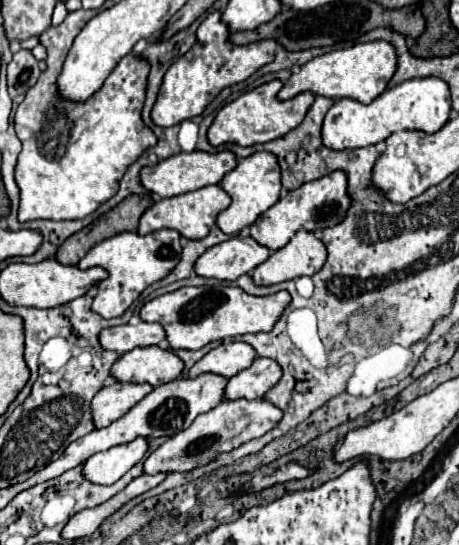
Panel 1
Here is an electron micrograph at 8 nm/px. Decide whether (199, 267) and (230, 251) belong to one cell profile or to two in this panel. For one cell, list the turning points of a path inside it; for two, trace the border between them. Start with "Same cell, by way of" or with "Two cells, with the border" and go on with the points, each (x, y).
Same cell, by way of (215, 260)

